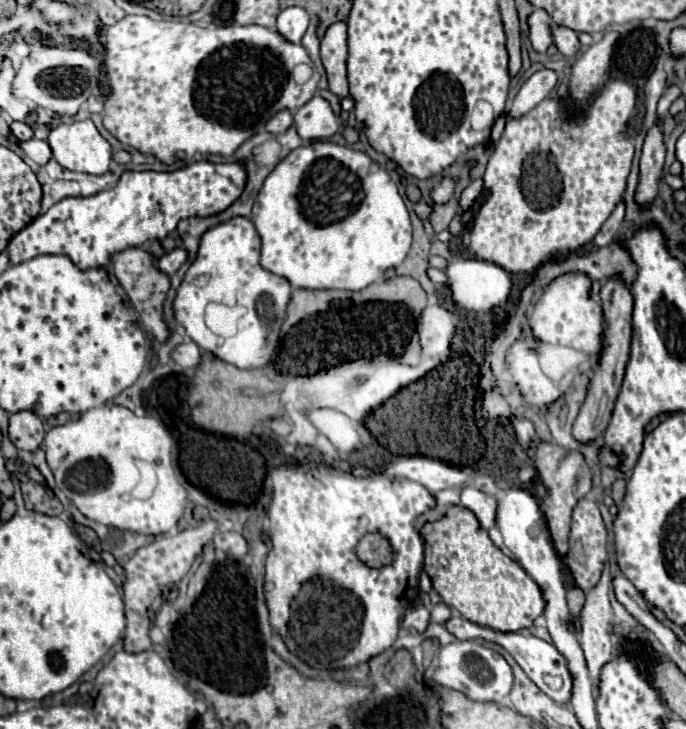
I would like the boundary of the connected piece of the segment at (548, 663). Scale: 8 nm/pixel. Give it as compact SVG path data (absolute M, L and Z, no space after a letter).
M453 616L451 620L447 620L447 630L451 634L455 634L459 640L473 640L473 638L485 638L485 640L491 640L491 642L497 642L501 644L513 658L515 662L523 668L523 672L549 696L553 698L555 702L559 704L569 704L571 702L571 692L573 692L573 674L569 672L567 668L567 660L565 656L549 642L537 638L537 636L523 636L523 632L511 632L511 634L501 634L501 632L495 632L495 630L489 630L489 628L483 628L483 626L477 626L461 616Z

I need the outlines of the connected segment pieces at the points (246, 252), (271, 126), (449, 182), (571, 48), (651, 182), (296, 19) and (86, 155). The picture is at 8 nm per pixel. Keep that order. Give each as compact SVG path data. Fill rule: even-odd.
M235 218L227 224L211 228L211 232L203 234L197 260L187 270L173 302L175 318L183 324L187 336L201 350L209 350L217 358L235 364L237 368L261 368L275 358L279 328L285 314L283 310L287 308L287 302L291 298L291 286L287 284L287 280L261 268L259 248L261 240L249 218ZM211 302L245 308L245 314L237 320L235 334L219 336L207 328L205 308Z
M281 110L281 112L277 112L277 114L265 124L265 128L267 128L269 132L273 132L273 134L281 134L281 132L285 132L291 124L293 124L293 114L291 114L289 110Z
M443 176L439 184L435 184L435 188L431 190L431 200L433 204L447 204L453 194L455 194L455 186L457 186L457 180L451 178L451 176Z
M551 24L551 36L553 36L553 42L557 46L557 50L567 56L567 58L573 58L575 54L579 54L579 40L577 40L577 34L565 26L557 26L557 24Z
M653 124L647 132L643 154L641 154L641 176L635 200L641 204L649 204L657 194L657 182L665 162L665 136L659 124Z
M291 6L281 10L281 14L277 16L277 32L283 34L293 44L301 42L303 34L307 32L307 26L309 26L309 12L305 8Z
M93 120L53 128L49 134L49 146L53 158L73 172L105 174L113 158L111 144L99 134Z

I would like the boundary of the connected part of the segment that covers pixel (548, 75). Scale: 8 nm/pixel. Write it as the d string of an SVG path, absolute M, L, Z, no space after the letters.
M543 68L543 70L535 72L529 80L525 80L519 94L511 102L511 112L509 114L513 118L523 116L531 108L535 108L543 98L547 98L549 92L555 88L555 84L557 84L557 72L555 70Z

